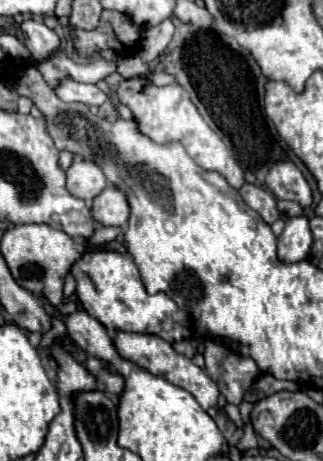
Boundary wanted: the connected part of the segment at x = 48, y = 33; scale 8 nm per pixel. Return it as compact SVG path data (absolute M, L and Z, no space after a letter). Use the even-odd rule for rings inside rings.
M28 18L28 20L24 20L24 22L20 24L20 30L22 30L22 34L24 34L26 46L30 48L32 56L34 56L36 60L50 56L50 54L60 46L60 40L58 40L58 36L54 34L54 30L50 30L42 20Z

